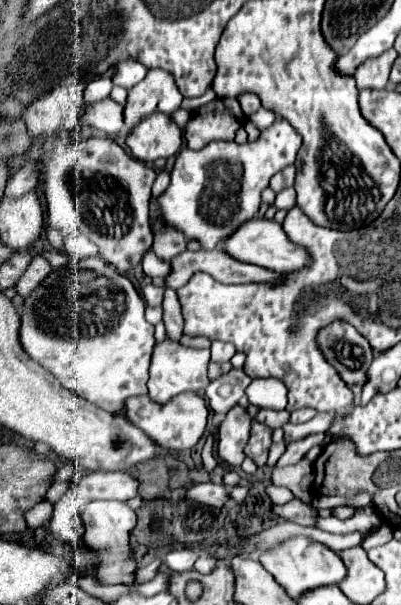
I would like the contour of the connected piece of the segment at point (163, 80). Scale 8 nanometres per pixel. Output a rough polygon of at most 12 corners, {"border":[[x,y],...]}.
{"border":[[162,69],[128,91],[126,131],[150,113],[174,113],[182,93]]}

